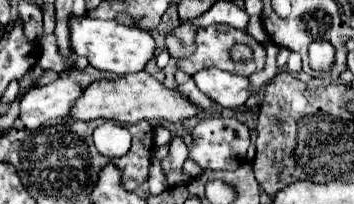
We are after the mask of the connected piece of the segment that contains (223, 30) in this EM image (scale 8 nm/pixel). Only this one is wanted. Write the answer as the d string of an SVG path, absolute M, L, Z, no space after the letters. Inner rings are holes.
M213 24L213 26L199 30L195 36L195 46L197 46L197 50L191 58L177 60L177 68L191 76L207 66L215 66L215 68L227 70L231 74L251 76L253 72L259 72L265 66L265 46L259 44L257 40L253 40L251 36L247 36L243 30L237 30L229 24ZM237 42L251 46L255 52L255 60L251 60L249 64L243 64L243 66L235 64L229 58L229 48Z

